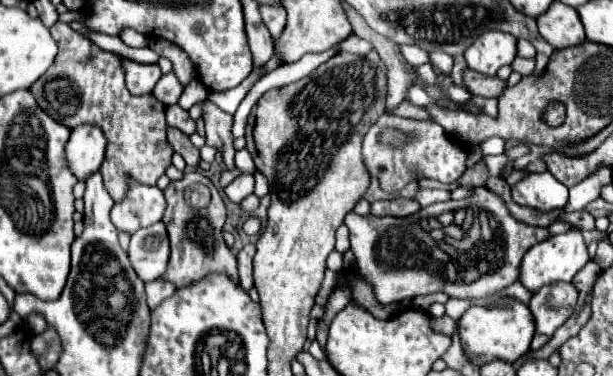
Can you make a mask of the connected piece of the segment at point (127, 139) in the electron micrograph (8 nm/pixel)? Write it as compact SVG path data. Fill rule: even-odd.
M56 22L50 28L50 34L58 44L58 56L46 74L30 88L40 108L68 128L96 124L104 130L108 148L100 172L104 176L104 188L114 202L120 202L126 194L126 174L132 174L142 184L156 184L172 164L174 154L166 140L164 104L160 104L152 94L132 96L128 92L120 58L114 52L98 48L64 22Z

